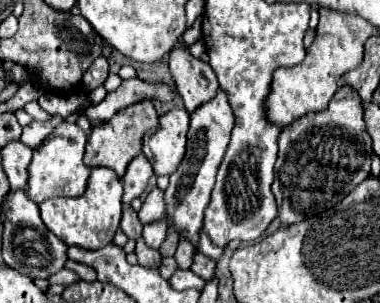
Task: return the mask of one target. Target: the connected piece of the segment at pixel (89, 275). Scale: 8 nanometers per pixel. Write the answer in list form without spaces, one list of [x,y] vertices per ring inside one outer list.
[[[70,259],[66,261],[65,267],[76,272],[79,277],[85,281],[93,282],[97,280],[96,271],[92,267],[77,263]]]

